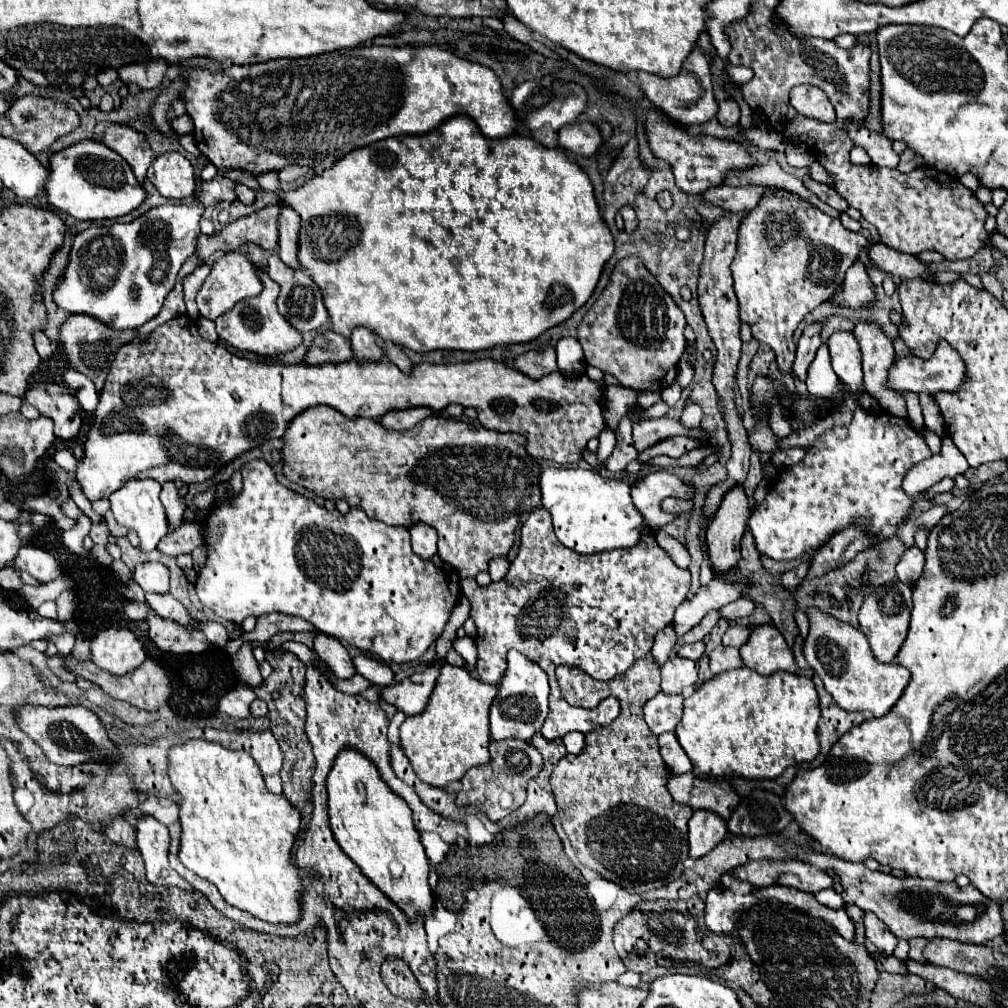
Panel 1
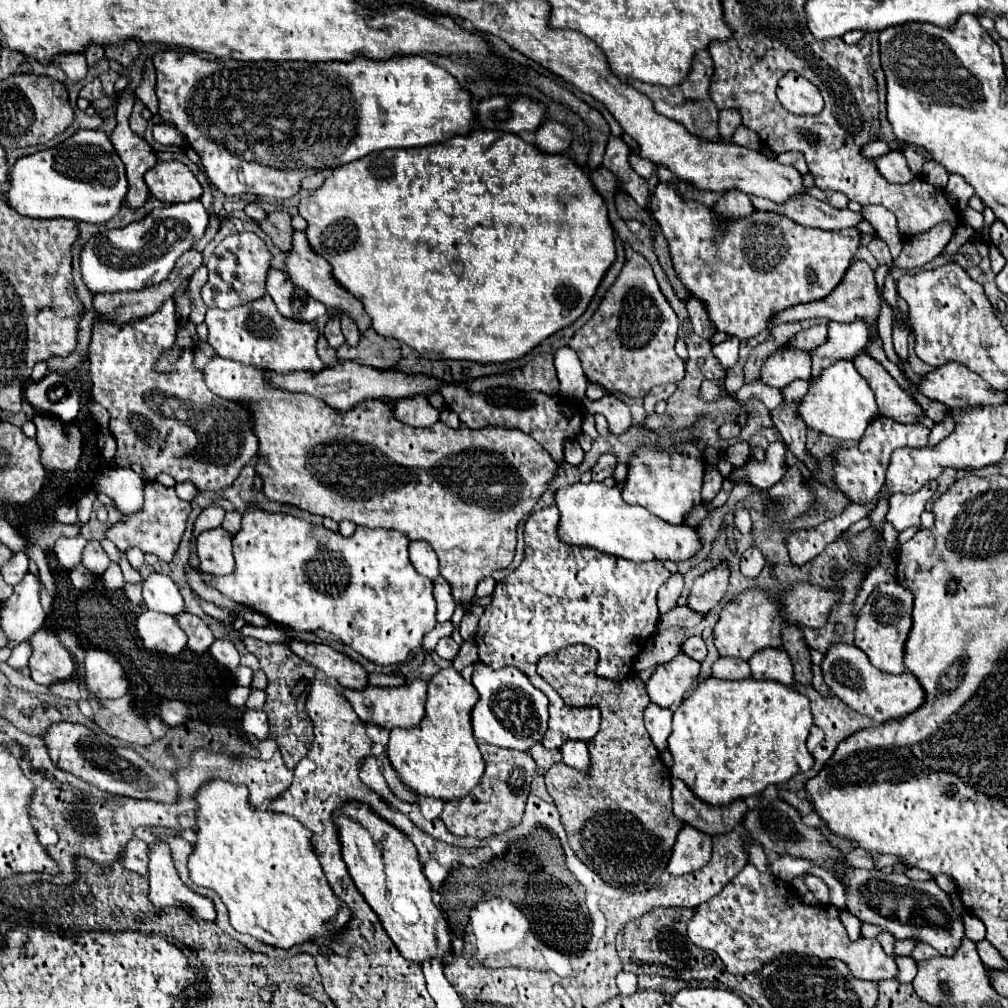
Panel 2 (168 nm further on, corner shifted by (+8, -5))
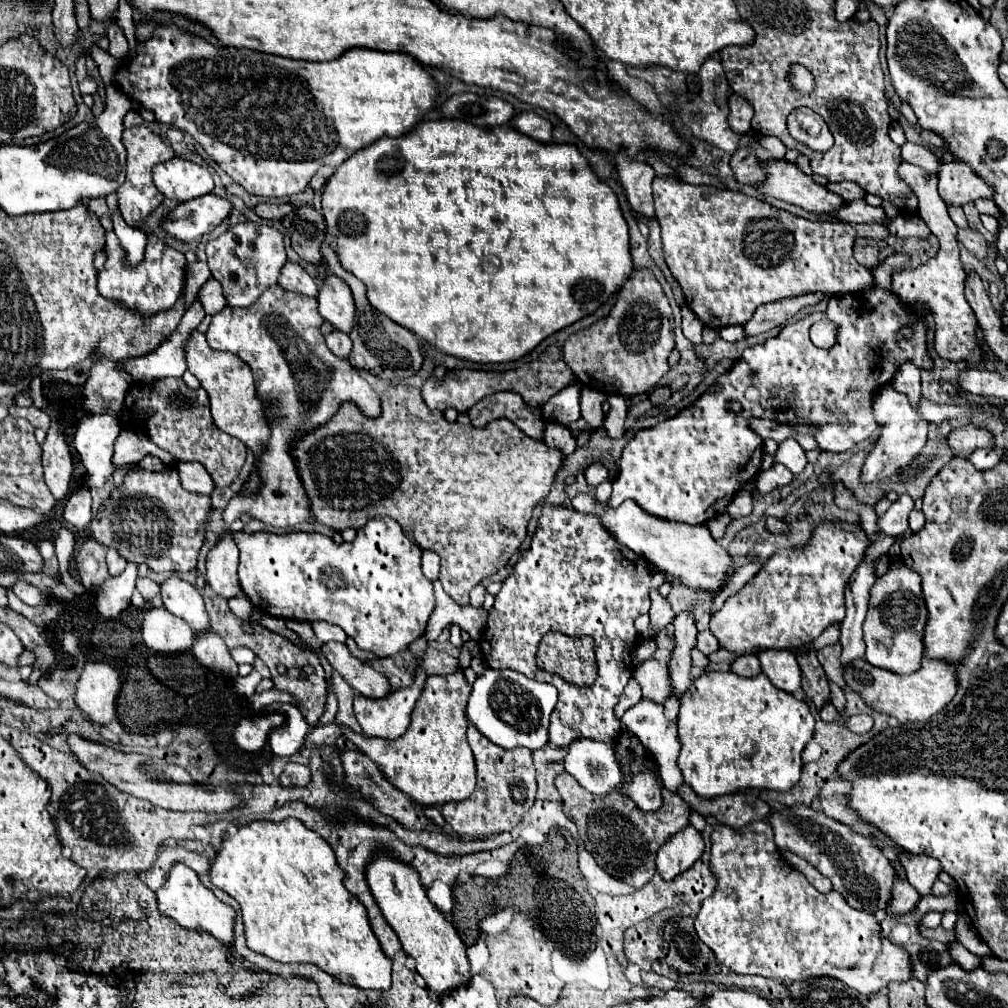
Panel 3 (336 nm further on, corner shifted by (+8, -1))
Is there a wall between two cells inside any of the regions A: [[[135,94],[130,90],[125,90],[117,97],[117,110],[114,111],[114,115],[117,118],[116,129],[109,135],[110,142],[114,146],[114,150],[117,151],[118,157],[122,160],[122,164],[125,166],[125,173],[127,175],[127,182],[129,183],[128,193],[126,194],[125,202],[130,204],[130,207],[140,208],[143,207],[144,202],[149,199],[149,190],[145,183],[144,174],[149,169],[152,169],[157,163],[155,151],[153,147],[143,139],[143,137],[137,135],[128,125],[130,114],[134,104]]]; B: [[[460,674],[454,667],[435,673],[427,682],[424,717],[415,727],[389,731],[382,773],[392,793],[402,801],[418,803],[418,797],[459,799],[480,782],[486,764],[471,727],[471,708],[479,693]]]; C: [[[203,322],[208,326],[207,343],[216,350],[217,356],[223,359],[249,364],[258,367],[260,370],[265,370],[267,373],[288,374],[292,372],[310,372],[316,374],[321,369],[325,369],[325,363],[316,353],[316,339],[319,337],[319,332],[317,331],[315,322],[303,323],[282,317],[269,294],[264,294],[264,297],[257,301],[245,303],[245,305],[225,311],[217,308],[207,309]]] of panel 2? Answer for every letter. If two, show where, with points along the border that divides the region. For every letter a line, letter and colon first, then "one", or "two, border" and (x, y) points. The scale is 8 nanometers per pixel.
A: one
B: two, border (386, 754), (398, 778), (419, 796)
C: one

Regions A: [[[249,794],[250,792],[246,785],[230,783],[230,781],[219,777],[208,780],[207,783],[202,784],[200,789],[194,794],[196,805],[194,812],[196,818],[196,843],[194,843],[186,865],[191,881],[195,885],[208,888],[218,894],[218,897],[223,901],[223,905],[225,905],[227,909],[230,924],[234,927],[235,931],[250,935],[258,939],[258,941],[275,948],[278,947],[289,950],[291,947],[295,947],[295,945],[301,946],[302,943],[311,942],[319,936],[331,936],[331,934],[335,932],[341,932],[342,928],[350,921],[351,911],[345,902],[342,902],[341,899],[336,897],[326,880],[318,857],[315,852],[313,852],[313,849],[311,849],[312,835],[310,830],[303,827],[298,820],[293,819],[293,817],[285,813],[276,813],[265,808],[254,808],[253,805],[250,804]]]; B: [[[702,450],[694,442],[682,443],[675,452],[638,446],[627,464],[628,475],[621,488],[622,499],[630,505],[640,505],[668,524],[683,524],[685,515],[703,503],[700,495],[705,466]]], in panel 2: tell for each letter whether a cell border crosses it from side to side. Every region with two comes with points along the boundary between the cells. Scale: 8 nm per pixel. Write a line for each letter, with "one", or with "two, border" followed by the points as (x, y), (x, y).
A: one
B: one

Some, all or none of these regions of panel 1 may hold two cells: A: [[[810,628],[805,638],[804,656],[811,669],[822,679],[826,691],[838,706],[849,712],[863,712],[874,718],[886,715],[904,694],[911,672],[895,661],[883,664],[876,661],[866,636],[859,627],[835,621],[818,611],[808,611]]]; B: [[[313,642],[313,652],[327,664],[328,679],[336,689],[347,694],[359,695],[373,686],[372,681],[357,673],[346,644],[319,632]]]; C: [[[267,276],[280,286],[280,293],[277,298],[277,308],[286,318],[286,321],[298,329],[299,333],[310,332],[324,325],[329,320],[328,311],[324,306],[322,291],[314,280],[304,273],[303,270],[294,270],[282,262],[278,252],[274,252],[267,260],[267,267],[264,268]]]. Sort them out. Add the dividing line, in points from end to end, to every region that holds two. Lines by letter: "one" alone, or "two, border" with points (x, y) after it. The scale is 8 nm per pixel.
A: one
B: two, border (329, 671), (344, 679), (357, 673)
C: one

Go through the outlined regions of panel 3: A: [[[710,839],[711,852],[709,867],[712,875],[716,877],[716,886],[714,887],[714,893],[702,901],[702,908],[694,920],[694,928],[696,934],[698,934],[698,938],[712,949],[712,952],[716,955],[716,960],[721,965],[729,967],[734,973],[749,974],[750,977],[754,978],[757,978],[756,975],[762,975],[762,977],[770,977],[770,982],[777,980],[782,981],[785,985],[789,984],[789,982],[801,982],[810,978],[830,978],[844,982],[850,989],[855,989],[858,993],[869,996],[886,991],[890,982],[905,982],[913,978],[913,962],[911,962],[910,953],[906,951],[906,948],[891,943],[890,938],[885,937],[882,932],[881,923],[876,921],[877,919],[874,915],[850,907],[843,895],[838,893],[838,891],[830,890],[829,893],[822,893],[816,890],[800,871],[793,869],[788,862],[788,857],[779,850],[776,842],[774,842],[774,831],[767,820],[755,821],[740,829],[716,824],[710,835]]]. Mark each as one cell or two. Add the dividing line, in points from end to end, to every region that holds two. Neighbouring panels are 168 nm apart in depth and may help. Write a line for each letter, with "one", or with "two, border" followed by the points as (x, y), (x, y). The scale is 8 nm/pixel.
A: one

